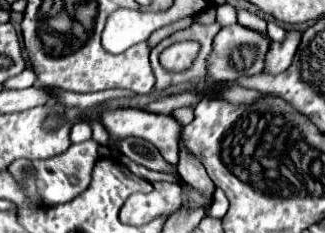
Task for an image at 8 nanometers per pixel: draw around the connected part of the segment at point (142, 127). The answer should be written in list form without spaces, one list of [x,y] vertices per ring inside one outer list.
[[[107,108],[99,120],[105,124],[109,136],[111,136],[111,144],[109,144],[109,150],[113,156],[121,156],[119,148],[117,148],[117,142],[125,140],[127,136],[137,136],[137,138],[145,138],[149,140],[151,144],[157,146],[157,150],[161,150],[161,156],[169,162],[169,164],[177,164],[177,158],[179,158],[179,122],[173,118],[173,116],[163,116],[163,114],[151,114],[151,112],[145,112],[145,110],[137,110],[137,108],[117,108],[117,110],[111,110]]]

